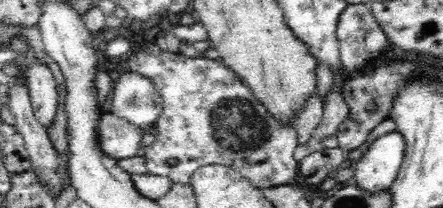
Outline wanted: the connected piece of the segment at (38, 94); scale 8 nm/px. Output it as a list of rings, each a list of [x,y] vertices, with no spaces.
[[[30,57],[28,69],[29,94],[34,117],[46,129],[54,122],[58,103],[57,83],[47,63]]]

